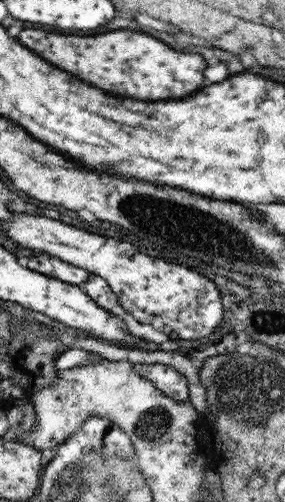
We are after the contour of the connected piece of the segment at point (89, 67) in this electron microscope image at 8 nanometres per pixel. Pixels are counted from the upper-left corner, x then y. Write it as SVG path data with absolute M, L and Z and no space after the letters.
M23 29L18 33L16 39L25 47L30 48L35 55L41 56L47 63L54 64L63 71L70 73L77 79L103 91L110 92L115 96L133 98L134 100L147 100L150 102L159 101L159 99L179 99L181 95L189 95L189 91L197 91L203 83L203 57L201 55L191 55L191 53L177 53L169 49L165 43L141 35L135 31L109 31L101 35L91 37L67 37L67 35L55 35L55 33L45 33L45 31L31 31Z

